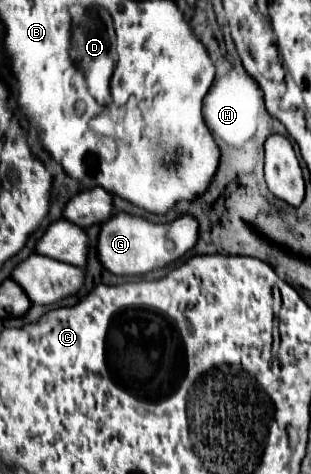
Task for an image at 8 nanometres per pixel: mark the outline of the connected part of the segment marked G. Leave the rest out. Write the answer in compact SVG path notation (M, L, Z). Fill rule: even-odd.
M117 213L101 225L97 239L97 259L113 275L145 275L153 269L177 261L197 241L197 221L189 215L179 217L171 225L153 225L147 219L129 213Z

